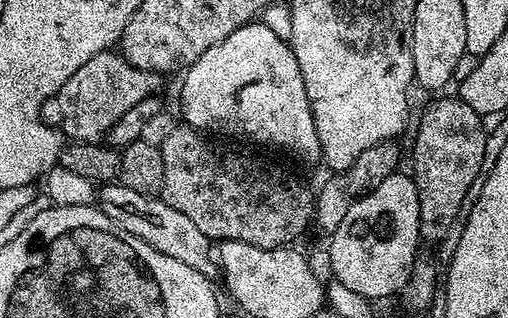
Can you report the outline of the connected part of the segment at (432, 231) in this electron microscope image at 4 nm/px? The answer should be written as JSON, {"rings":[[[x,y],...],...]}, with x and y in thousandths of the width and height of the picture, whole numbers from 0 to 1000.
{"rings":[[[904,308],[858,314],[827,371],[819,443],[811,453],[811,531],[807,550],[823,597],[823,660],[827,664],[827,739],[850,774],[864,770],[878,748],[880,723],[907,657],[909,623],[917,619],[927,579],[949,550],[949,484],[957,472],[957,390],[949,368],[917,321]]]}

